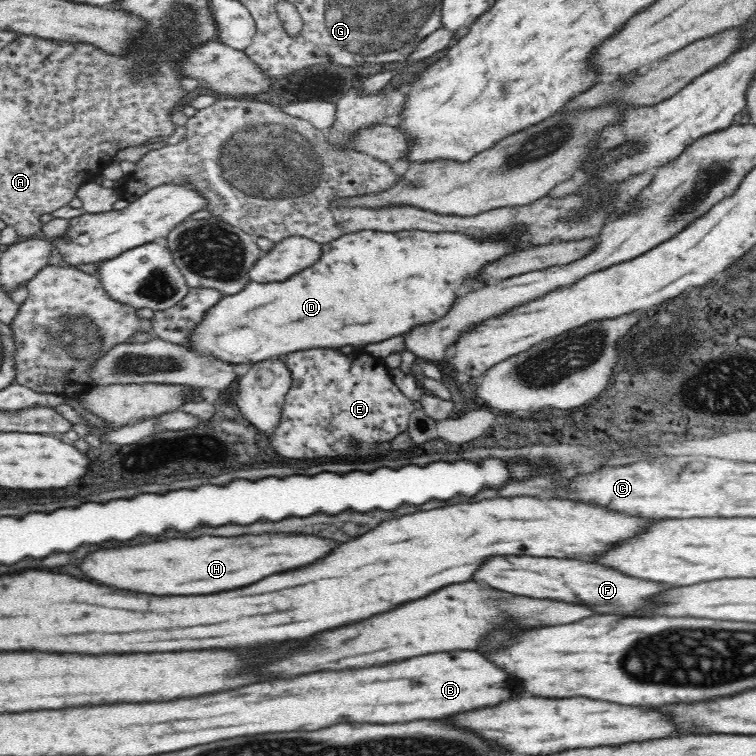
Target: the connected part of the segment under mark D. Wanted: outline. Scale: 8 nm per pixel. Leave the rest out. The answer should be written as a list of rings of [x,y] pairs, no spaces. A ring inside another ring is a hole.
[[[354,232],[352,234],[344,234],[338,240],[332,240],[328,244],[323,244],[322,251],[324,256],[320,256],[322,260],[318,260],[316,264],[312,264],[310,268],[288,278],[284,281],[276,281],[268,284],[250,282],[242,292],[237,292],[234,295],[223,295],[216,302],[214,307],[210,307],[202,318],[196,323],[196,326],[188,333],[187,343],[185,348],[193,352],[196,356],[207,356],[207,358],[217,358],[228,364],[254,364],[260,363],[266,359],[275,357],[284,357],[296,350],[320,348],[340,348],[340,346],[366,346],[366,344],[380,344],[392,336],[404,334],[408,332],[412,326],[422,324],[422,322],[430,322],[430,320],[438,320],[444,312],[448,312],[448,308],[452,306],[452,300],[456,298],[456,290],[466,284],[470,286],[464,278],[474,274],[478,268],[482,268],[482,264],[486,264],[488,260],[494,260],[506,252],[512,252],[514,249],[522,249],[521,246],[515,246],[511,242],[503,242],[503,240],[492,240],[492,244],[484,244],[484,242],[476,242],[470,236],[464,234],[430,234],[430,232],[396,232],[396,234],[386,234],[386,232]]]

